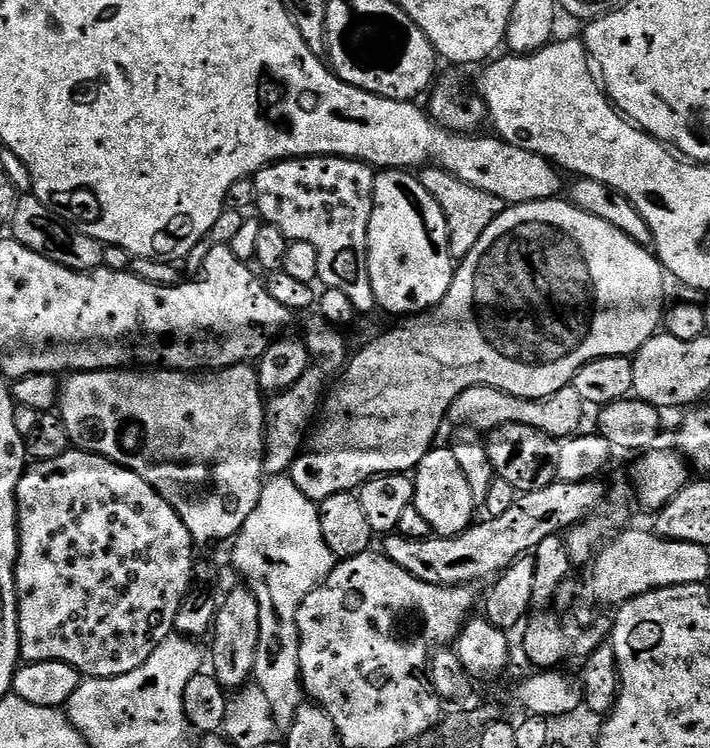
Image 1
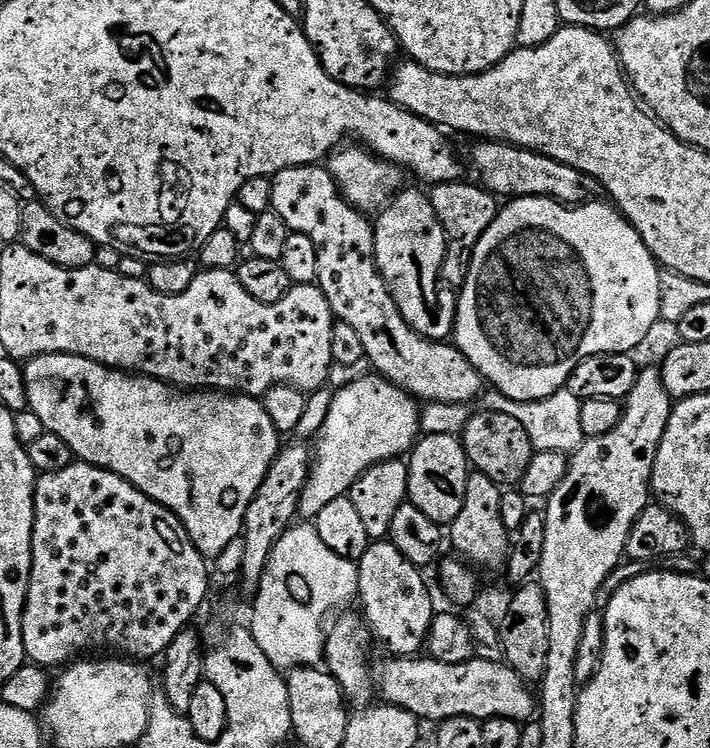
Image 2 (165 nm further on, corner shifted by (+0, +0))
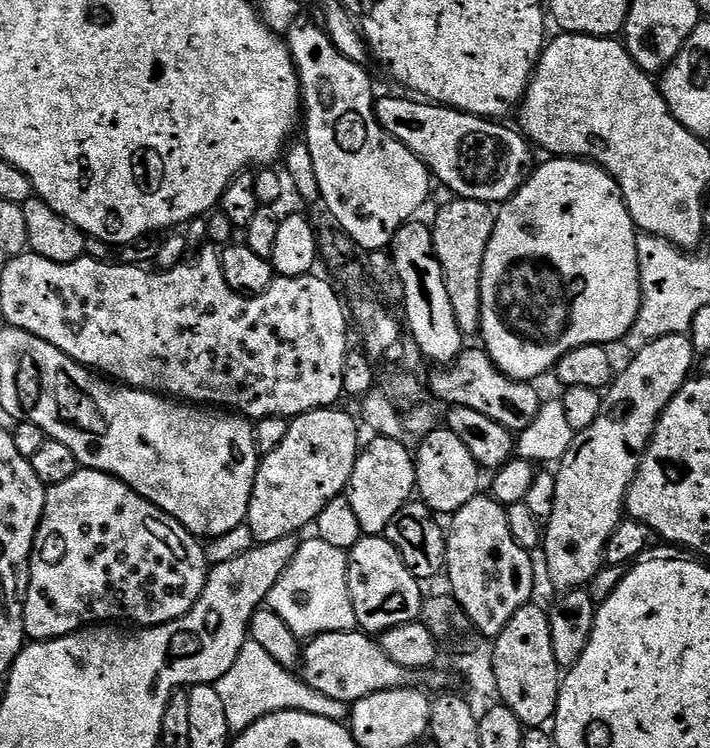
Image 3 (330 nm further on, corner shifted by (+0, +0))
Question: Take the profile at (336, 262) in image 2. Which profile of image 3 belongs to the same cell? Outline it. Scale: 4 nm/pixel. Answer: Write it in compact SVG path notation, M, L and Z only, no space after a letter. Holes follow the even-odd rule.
M469 347L447 370L436 370L432 376L432 392L444 403L454 408L478 410L486 418L494 418L498 426L506 426L513 434L526 430L538 418L542 396L535 392L531 383L512 380L495 364L483 347Z

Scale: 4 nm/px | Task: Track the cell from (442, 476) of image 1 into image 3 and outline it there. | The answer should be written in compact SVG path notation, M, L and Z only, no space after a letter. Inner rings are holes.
M447 426L437 427L425 440L419 441L420 453L415 453L416 462L416 492L419 499L432 509L433 513L451 514L457 512L470 498L481 491L480 475L482 469L474 462L470 450L462 443L462 438L454 434Z

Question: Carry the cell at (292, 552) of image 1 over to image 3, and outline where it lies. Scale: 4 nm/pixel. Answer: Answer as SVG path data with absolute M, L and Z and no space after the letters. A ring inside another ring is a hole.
M318 538L304 540L296 557L290 562L290 566L278 578L274 590L270 590L266 601L267 607L290 626L296 635L301 638L321 636L323 632L351 632L357 627L354 606L350 602L350 586L348 585L348 553L343 548L335 548Z

